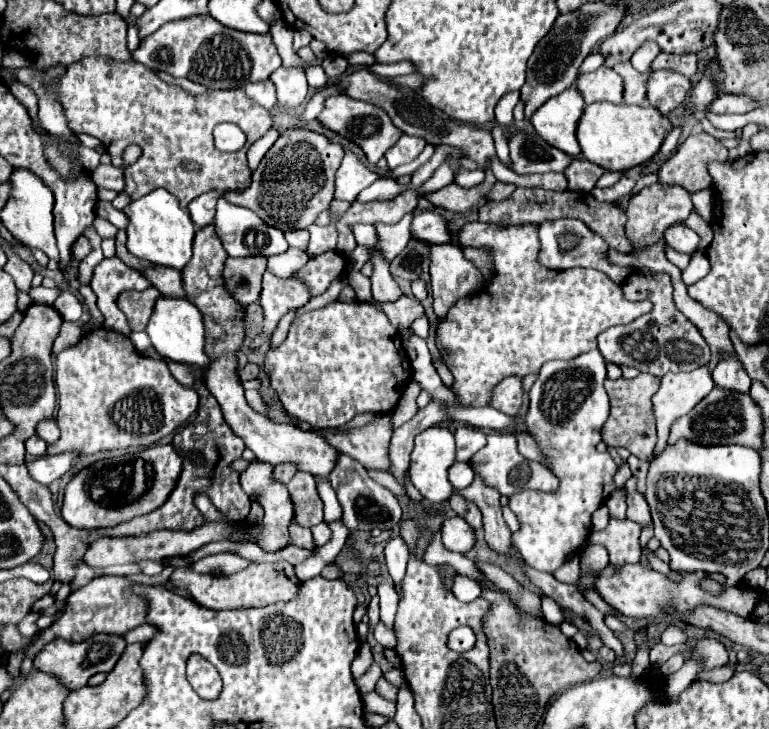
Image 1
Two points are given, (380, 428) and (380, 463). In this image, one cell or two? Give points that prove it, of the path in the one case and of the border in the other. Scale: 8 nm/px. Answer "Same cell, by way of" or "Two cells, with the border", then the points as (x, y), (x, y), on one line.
Same cell, by way of (378, 446)

